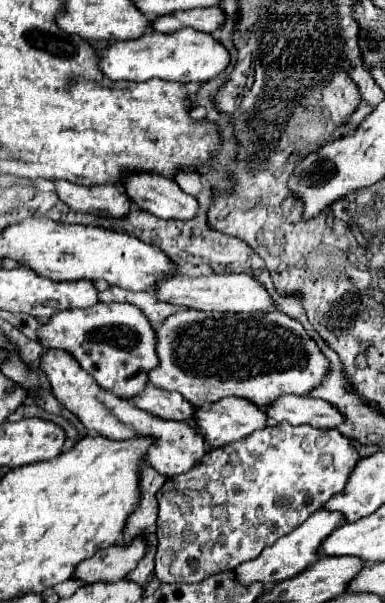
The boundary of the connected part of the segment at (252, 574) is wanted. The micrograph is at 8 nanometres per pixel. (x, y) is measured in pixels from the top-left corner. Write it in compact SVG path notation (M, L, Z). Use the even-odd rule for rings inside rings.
M320 508L318 512L314 512L314 516L310 516L306 522L302 522L294 532L290 532L288 536L282 536L282 540L276 540L272 546L268 546L256 560L242 562L238 568L234 568L236 580L240 584L254 584L254 582L270 584L270 582L282 582L282 580L294 578L298 572L306 570L312 562L318 560L318 548L320 548L322 540L342 522L344 522L342 514Z

